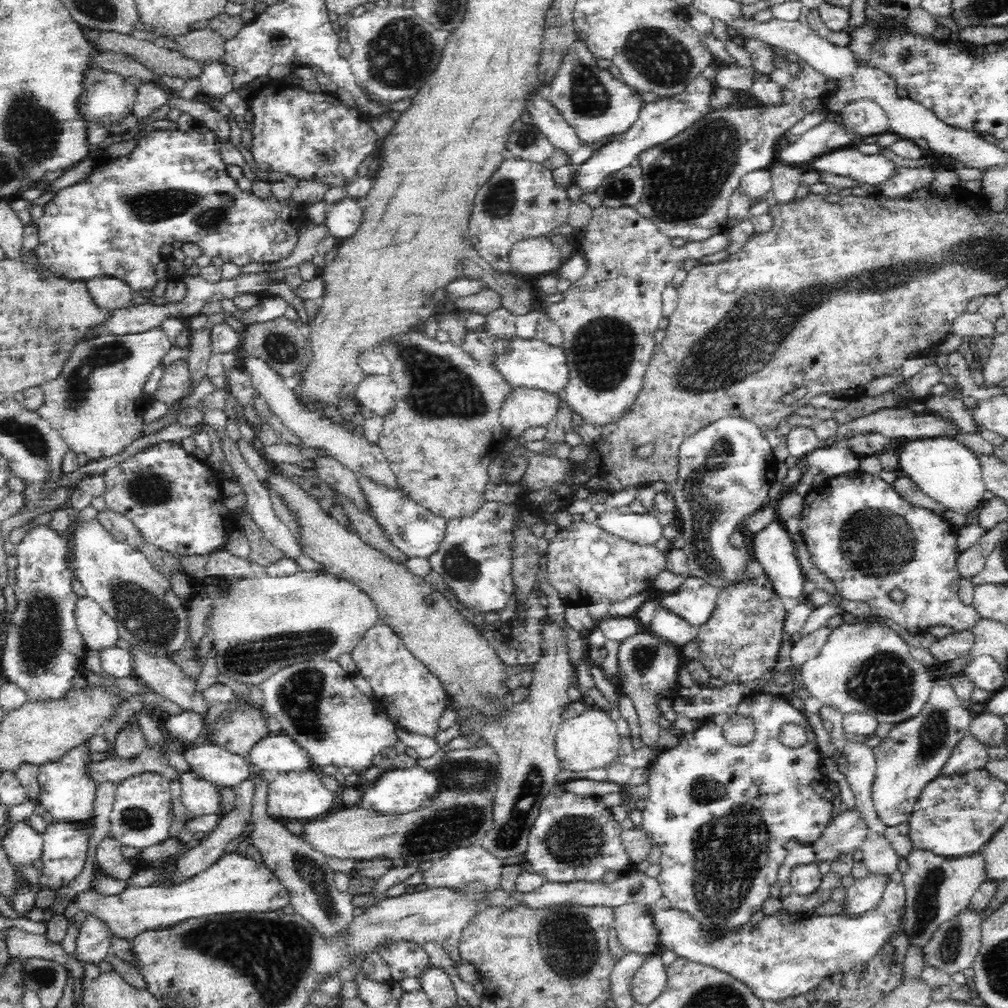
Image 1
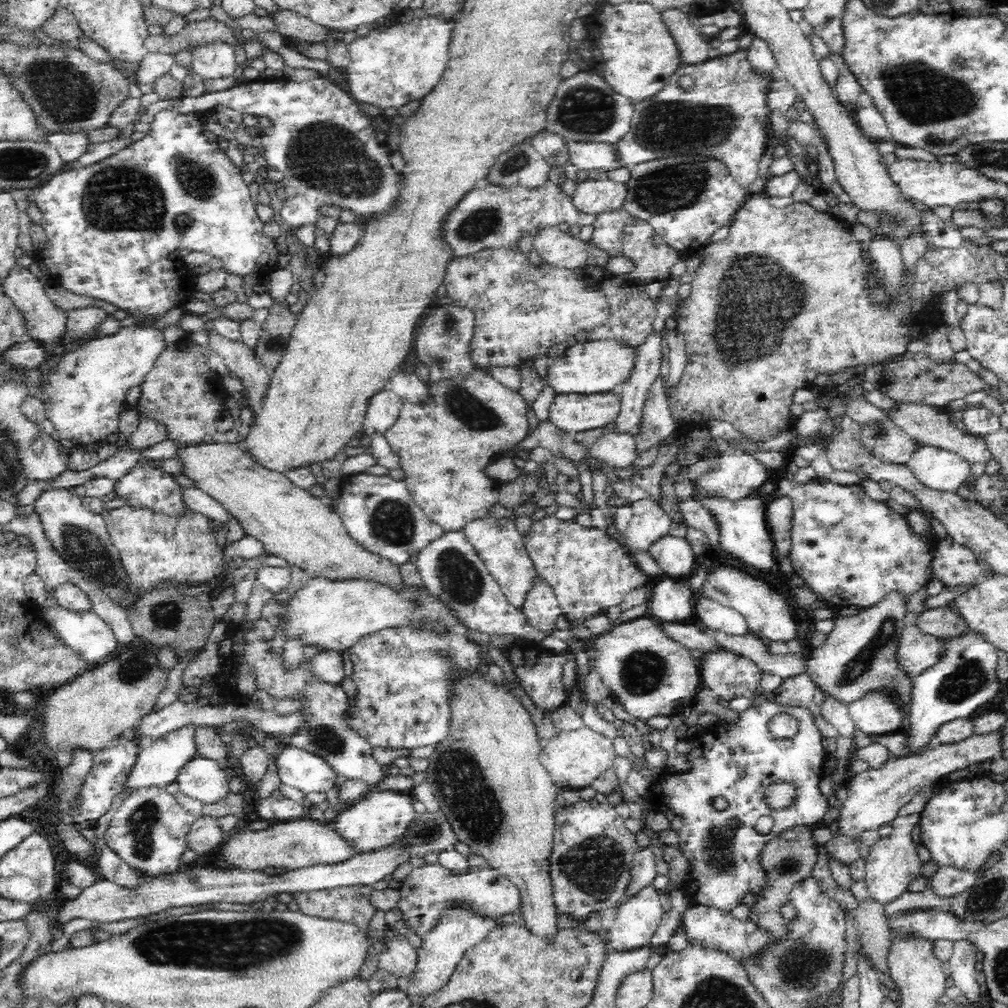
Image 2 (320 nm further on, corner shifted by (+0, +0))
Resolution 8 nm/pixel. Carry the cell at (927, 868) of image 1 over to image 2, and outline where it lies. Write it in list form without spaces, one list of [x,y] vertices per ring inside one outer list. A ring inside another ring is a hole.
[[[940,866],[927,882],[938,898],[952,898],[974,886],[979,877],[979,869],[962,870],[954,866]]]

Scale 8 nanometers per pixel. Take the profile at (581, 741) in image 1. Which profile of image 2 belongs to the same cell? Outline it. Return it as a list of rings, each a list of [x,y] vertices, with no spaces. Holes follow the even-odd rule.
[[[584,725],[579,730],[572,730],[572,732],[557,732],[550,740],[543,743],[539,760],[550,774],[556,787],[579,790],[591,787],[592,782],[602,772],[612,768],[616,756],[618,755],[615,754],[612,738],[608,738],[600,732],[594,732],[592,728]]]

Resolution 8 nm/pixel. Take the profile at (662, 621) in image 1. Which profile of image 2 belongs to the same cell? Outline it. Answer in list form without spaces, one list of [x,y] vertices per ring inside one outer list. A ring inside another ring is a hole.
[[[661,575],[649,586],[651,596],[647,603],[649,618],[670,623],[684,623],[695,616],[693,600],[697,592],[686,583],[677,583],[670,576]]]

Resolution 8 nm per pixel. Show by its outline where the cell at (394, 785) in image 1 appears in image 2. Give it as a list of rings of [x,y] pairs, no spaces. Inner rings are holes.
[[[376,790],[336,816],[334,825],[350,841],[350,845],[354,845],[356,849],[362,849],[362,853],[388,847],[402,836],[409,822],[417,817],[414,810],[415,800],[411,791]]]

